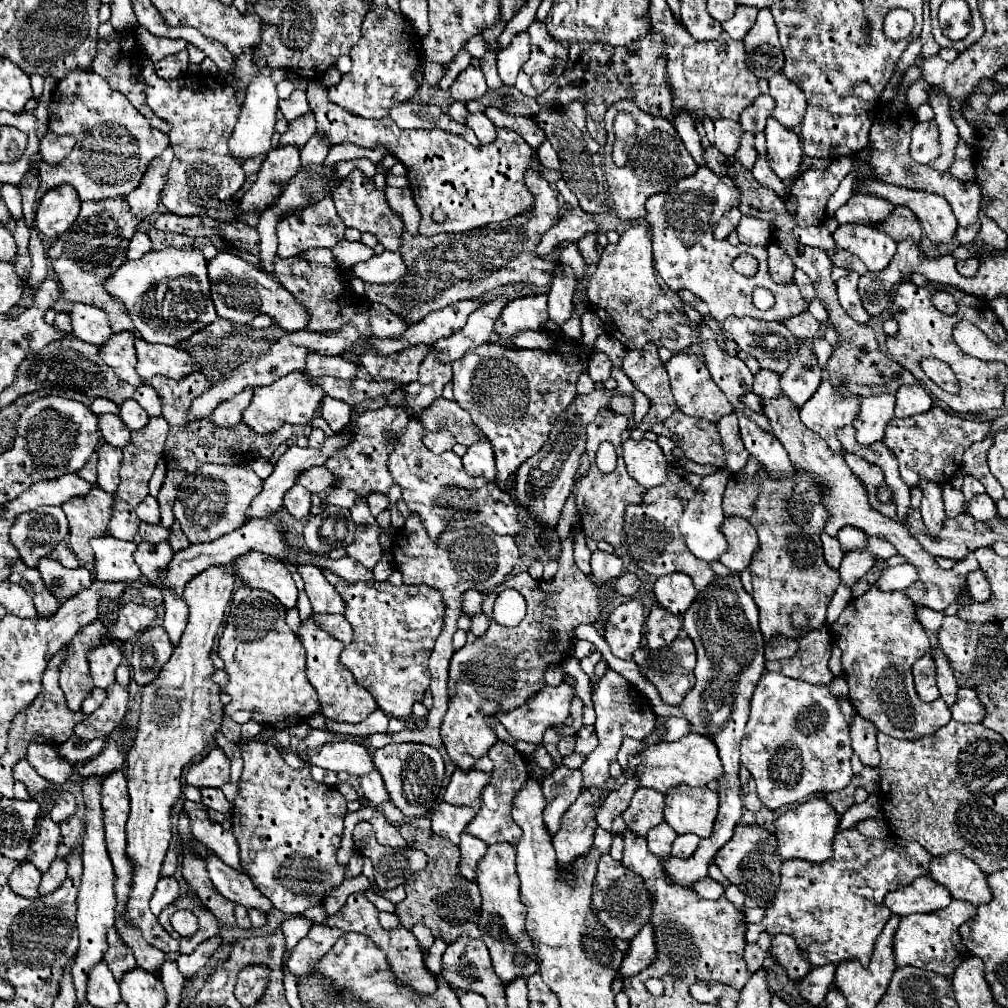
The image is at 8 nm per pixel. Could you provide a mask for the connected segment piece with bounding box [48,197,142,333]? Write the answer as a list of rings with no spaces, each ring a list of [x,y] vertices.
[[[126,197],[84,201],[82,211],[78,219],[72,223],[72,227],[64,235],[60,235],[54,241],[54,245],[48,249],[48,257],[52,257],[52,269],[58,277],[62,297],[72,303],[84,303],[106,311],[112,333],[132,331],[134,325],[128,313],[122,313],[122,305],[118,307],[114,299],[106,297],[102,289],[102,281],[110,277],[110,273],[114,273],[114,269],[118,269],[124,263],[128,243],[136,233],[136,225],[140,221],[142,219],[130,211]]]

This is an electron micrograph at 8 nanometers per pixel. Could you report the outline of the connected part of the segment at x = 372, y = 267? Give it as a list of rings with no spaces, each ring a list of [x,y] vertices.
[[[384,251],[382,255],[354,265],[354,277],[366,283],[394,283],[402,273],[406,273],[406,265],[402,265],[402,257],[392,251]]]

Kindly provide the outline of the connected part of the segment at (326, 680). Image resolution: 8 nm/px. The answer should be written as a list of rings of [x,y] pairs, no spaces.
[[[304,621],[300,625],[300,639],[302,639],[302,645],[306,649],[306,657],[308,657],[306,659],[306,677],[318,693],[322,715],[328,721],[336,721],[336,723],[364,721],[376,709],[376,701],[374,701],[374,697],[370,697],[370,693],[362,685],[358,685],[354,681],[350,671],[346,667],[342,667],[340,653],[344,649],[344,645],[338,643],[338,639],[330,637],[326,631],[318,629],[318,625],[314,625],[310,621]]]

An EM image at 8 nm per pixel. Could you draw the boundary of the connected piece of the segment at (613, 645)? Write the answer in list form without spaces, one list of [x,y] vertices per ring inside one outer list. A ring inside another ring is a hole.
[[[630,599],[630,601],[618,605],[610,613],[610,617],[606,621],[604,639],[608,641],[608,645],[616,657],[630,661],[632,653],[636,649],[640,649],[644,621],[646,621],[644,607],[636,599]]]

